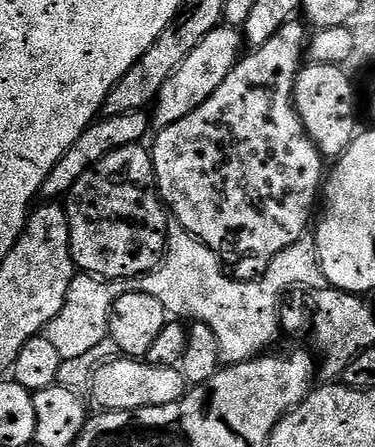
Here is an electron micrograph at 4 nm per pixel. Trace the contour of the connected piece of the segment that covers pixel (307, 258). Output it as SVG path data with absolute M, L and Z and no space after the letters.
M172 226L169 231L169 246L165 252L165 258L158 268L150 275L140 275L138 279L120 279L118 281L100 281L98 278L76 274L69 285L69 293L65 297L65 305L53 321L49 321L45 328L45 334L49 342L61 353L64 359L80 357L88 353L89 349L96 348L101 341L109 336L105 324L111 318L111 306L118 301L125 293L140 291L149 293L149 297L168 297L172 295L175 299L188 299L195 303L195 316L198 322L209 325L213 333L217 333L217 349L219 350L219 361L223 367L232 367L238 363L247 363L250 359L256 358L268 350L267 347L278 336L281 331L281 300L292 289L325 289L328 287L327 278L321 269L319 254L315 248L315 240L311 237L304 237L289 249L277 253L266 264L260 279L251 279L248 283L242 283L239 279L227 279L225 272L219 268L220 256L210 251L200 239L194 239L184 227Z

